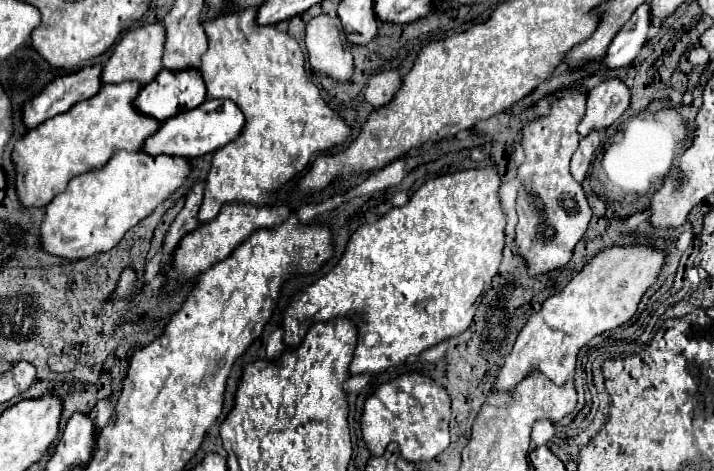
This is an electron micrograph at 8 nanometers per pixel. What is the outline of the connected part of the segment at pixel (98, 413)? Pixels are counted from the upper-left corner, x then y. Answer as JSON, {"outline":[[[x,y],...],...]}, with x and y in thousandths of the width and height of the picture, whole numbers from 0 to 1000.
{"outline":[[[160,837],[160,841],[157,841],[157,858],[146,858],[146,849],[140,849],[140,854],[134,858],[132,892],[137,896],[137,900],[134,900],[134,904],[137,904],[137,913],[140,913],[140,909],[154,892],[154,879],[157,879],[157,870],[160,870],[160,862],[162,862],[165,841],[168,841],[168,837]]]}

